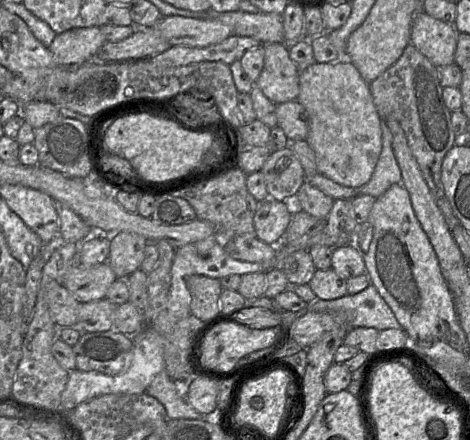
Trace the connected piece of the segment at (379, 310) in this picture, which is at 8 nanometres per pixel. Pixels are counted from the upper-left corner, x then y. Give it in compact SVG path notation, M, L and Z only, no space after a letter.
M371 283L356 294L347 294L333 300L315 299L308 303L308 312L320 312L346 316L349 330L356 327L403 329L393 311Z

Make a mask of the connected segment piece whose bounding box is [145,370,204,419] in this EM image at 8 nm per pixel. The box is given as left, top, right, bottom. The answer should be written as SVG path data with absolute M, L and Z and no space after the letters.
M163 370L154 377L145 392L163 404L168 419L202 419L204 415L188 402L190 382L173 380Z

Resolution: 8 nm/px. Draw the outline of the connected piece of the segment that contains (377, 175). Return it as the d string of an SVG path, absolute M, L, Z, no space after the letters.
M381 120L382 151L374 173L365 185L354 188L357 195L382 196L392 185L402 184L402 174L394 155L392 133L386 122Z

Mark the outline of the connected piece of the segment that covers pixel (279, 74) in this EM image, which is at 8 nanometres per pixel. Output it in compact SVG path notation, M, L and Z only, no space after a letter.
M273 42L263 48L264 66L255 85L275 104L297 100L300 68L290 58L289 46Z

